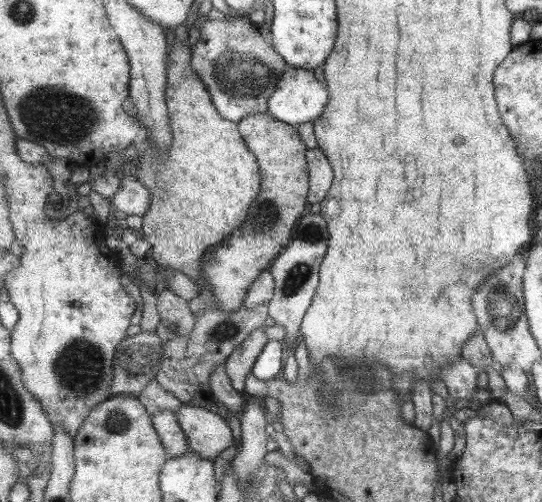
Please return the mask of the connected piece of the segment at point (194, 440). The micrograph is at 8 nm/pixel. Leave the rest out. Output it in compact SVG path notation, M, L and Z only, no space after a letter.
M183 405L177 415L179 425L181 425L181 428L187 434L190 449L205 459L214 462L223 451L227 451L229 447L233 447L233 443L235 443L233 431L231 431L229 423L221 415L191 405Z

